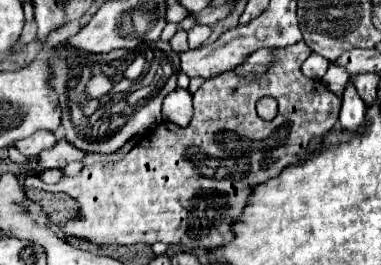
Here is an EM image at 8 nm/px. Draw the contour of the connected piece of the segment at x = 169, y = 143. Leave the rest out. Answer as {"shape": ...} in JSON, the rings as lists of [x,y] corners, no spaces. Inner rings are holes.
{"shape":[[[298,41],[296,45],[290,45],[290,47],[280,49],[276,53],[276,61],[270,65],[268,73],[264,73],[264,77],[252,79],[252,83],[242,81],[236,71],[224,73],[220,77],[214,77],[212,81],[202,83],[200,89],[194,93],[194,117],[192,117],[192,125],[188,125],[188,129],[176,129],[176,125],[172,125],[170,121],[162,121],[152,133],[148,133],[146,137],[142,137],[138,141],[138,145],[122,161],[118,161],[118,163],[94,163],[94,165],[86,165],[86,167],[82,167],[82,171],[78,175],[74,175],[74,177],[62,177],[56,185],[46,185],[46,183],[42,183],[42,179],[38,175],[28,175],[24,179],[24,191],[28,187],[38,187],[38,189],[44,189],[44,191],[62,191],[62,193],[70,195],[72,199],[76,199],[76,203],[78,203],[78,217],[76,219],[64,223],[62,227],[48,223],[48,227],[60,239],[64,239],[64,241],[68,241],[70,237],[86,239],[86,241],[92,241],[92,243],[98,243],[98,245],[134,245],[134,243],[150,243],[152,245],[152,243],[160,241],[160,243],[166,243],[166,245],[178,245],[178,243],[182,243],[182,247],[186,247],[186,249],[200,249],[200,247],[202,249],[214,249],[214,247],[226,245],[232,239],[232,231],[230,231],[232,219],[236,219],[242,213],[242,209],[244,209],[244,205],[246,205],[246,201],[250,197],[252,187],[258,185],[258,183],[264,183],[270,177],[280,175],[288,165],[294,165],[298,161],[304,161],[312,153],[316,153],[316,149],[320,149],[320,145],[322,145],[324,133],[328,133],[334,127],[334,123],[338,121],[340,97],[336,97],[322,81],[308,79],[308,77],[304,77],[300,73],[300,67],[302,67],[302,61],[304,61],[302,53],[312,53],[310,47],[304,41]],[[264,95],[276,97],[276,101],[278,101],[278,115],[274,117],[274,121],[264,121],[264,119],[260,119],[256,115],[256,109],[254,109],[256,107],[256,101],[260,97],[264,97]]]}

